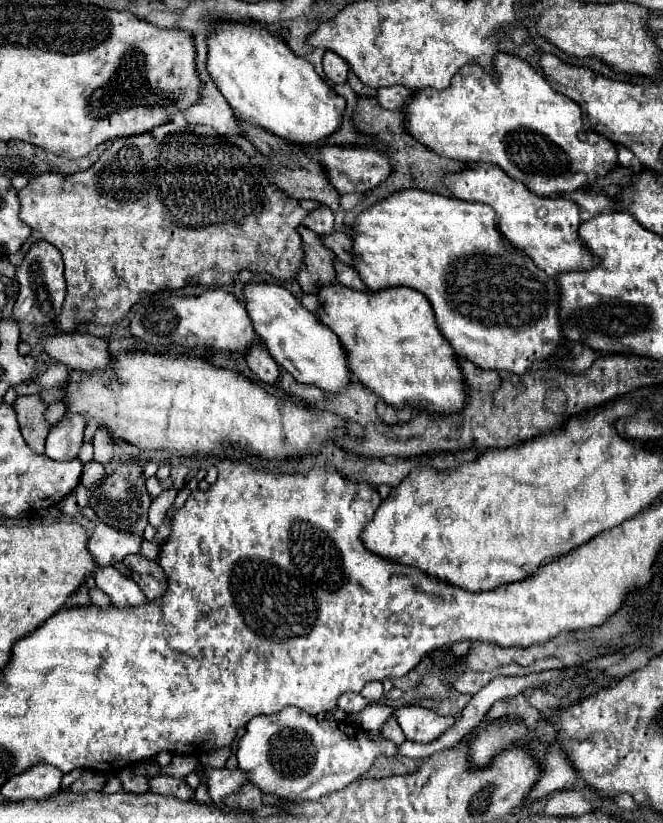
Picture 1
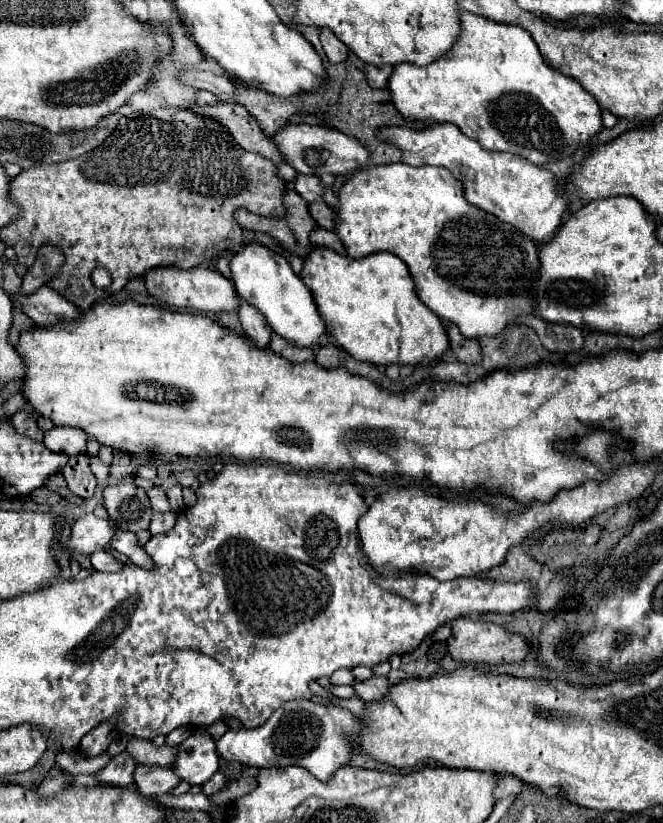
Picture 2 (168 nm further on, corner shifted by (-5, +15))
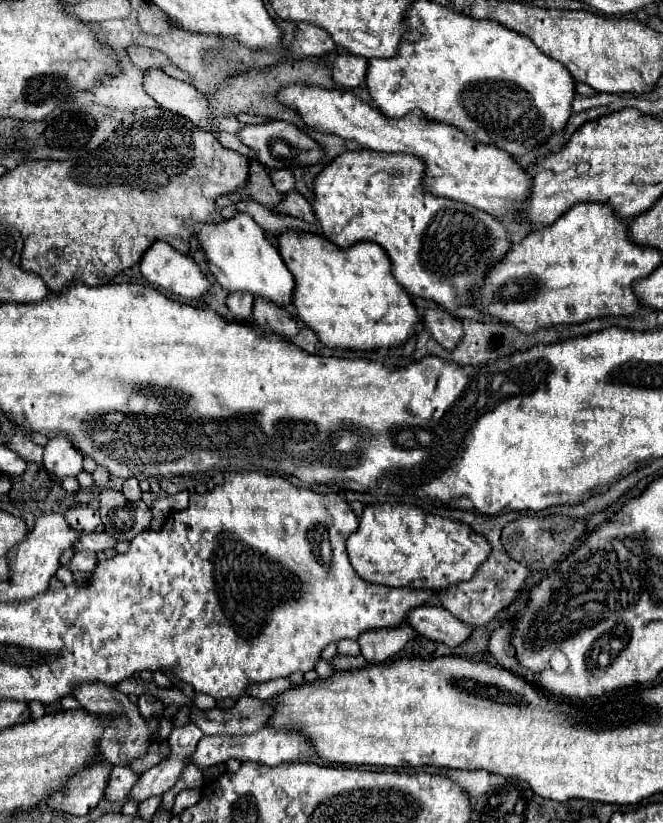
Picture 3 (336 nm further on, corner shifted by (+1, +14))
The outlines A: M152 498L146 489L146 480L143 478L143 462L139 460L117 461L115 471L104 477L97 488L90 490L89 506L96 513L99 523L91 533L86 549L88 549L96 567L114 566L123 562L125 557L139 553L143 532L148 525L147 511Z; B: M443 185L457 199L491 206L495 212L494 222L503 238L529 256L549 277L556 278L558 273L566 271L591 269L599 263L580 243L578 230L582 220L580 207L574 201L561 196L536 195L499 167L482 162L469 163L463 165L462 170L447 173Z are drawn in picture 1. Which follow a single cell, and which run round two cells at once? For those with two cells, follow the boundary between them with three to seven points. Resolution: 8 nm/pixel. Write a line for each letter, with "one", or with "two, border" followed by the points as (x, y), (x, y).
A: two, border (100, 522), (121, 530), (141, 536)
B: one

